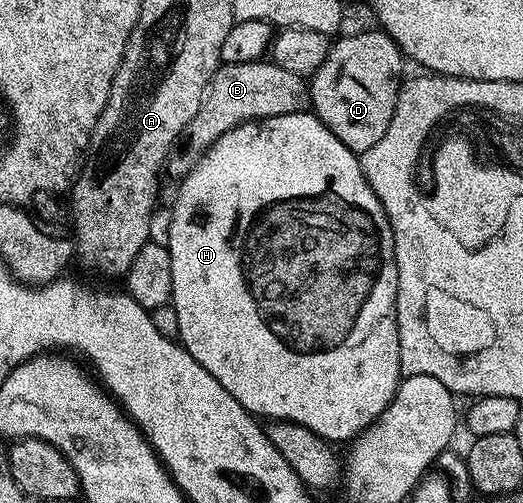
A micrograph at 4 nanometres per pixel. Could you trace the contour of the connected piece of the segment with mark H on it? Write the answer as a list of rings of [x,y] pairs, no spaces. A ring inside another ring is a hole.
[[[302,112],[288,114],[287,116],[275,116],[274,118],[258,118],[256,122],[244,122],[243,125],[231,128],[223,136],[219,136],[219,140],[215,140],[215,144],[211,144],[209,151],[195,164],[193,171],[180,179],[178,186],[181,187],[178,188],[177,199],[173,202],[173,219],[169,222],[167,245],[171,256],[171,280],[173,281],[171,305],[175,308],[175,316],[179,316],[177,338],[180,345],[184,346],[187,352],[191,352],[191,356],[195,356],[195,360],[199,360],[199,364],[203,364],[203,368],[207,368],[207,372],[211,372],[211,376],[215,376],[215,380],[219,380],[219,384],[223,384],[223,388],[227,388],[227,392],[231,392],[231,396],[235,396],[235,400],[239,400],[239,404],[248,414],[252,414],[261,420],[293,422],[296,426],[302,426],[311,432],[315,432],[330,444],[338,444],[337,442],[352,443],[358,434],[364,432],[392,404],[397,385],[403,377],[401,361],[399,360],[397,265],[395,264],[393,233],[391,232],[389,217],[385,215],[383,204],[379,204],[379,196],[375,196],[371,184],[367,184],[367,176],[363,176],[360,157],[354,154],[351,148],[347,148],[347,144],[343,144],[343,140],[339,140],[339,136],[335,136],[335,132],[327,129],[312,113]]]

